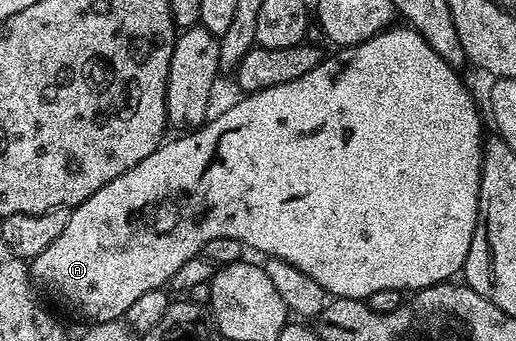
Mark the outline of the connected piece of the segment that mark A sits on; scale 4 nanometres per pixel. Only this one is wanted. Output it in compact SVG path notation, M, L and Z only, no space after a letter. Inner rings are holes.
M405 24L394 25L382 34L371 36L366 42L338 49L336 53L337 55L334 58L329 58L329 56L322 57L320 64L315 68L311 68L311 72L307 72L307 76L299 76L299 80L287 80L287 84L279 84L275 88L254 90L246 93L244 96L241 96L245 98L239 99L234 106L227 107L218 118L216 116L210 117L204 126L194 129L192 132L182 133L180 135L182 138L177 138L174 142L169 142L170 140L162 141L157 150L151 152L151 156L147 156L147 160L143 160L135 168L123 172L123 176L115 176L115 180L111 180L111 184L103 184L103 188L99 188L99 192L95 192L95 196L87 196L87 200L83 200L78 206L72 207L63 232L59 232L59 236L55 236L55 240L51 244L47 244L47 248L43 248L43 252L38 258L32 259L31 277L34 283L42 291L45 289L51 297L61 297L67 305L74 306L83 317L90 318L88 320L90 323L116 322L128 315L131 304L135 304L135 300L139 300L139 296L143 296L143 292L160 290L166 284L169 284L172 277L175 276L175 272L179 268L182 268L183 264L187 263L187 260L200 255L204 251L206 244L216 238L239 240L250 251L258 250L261 256L279 258L295 264L295 268L299 268L301 272L307 272L307 276L311 276L311 280L317 281L318 284L323 284L323 288L333 298L360 298L368 300L371 292L383 292L383 288L395 288L402 292L416 292L428 286L439 284L440 282L448 282L456 279L462 273L465 261L467 260L467 252L471 248L471 236L477 227L477 201L479 200L479 184L481 183L483 133L481 134L481 114L477 111L477 102L473 99L472 92L465 87L464 80L457 75L460 73L454 67L449 66L447 60L443 60L443 56L439 56L434 52L431 44L427 44L427 40L423 40L423 36L419 36L417 30Z

